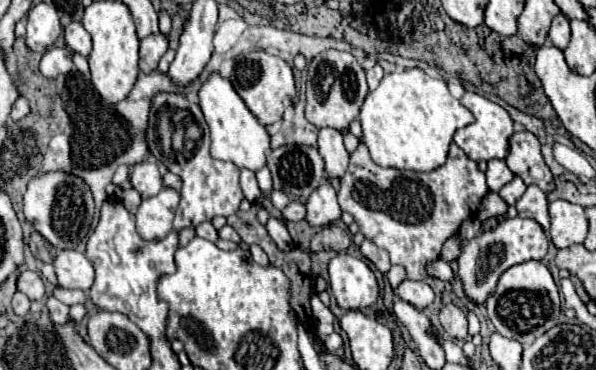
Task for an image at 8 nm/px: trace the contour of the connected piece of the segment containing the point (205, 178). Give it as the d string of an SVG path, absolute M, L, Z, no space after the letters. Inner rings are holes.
M159 93L149 111L147 141L153 157L183 179L181 203L173 221L173 229L177 233L185 227L197 227L203 221L211 221L217 215L229 217L239 209L243 199L239 187L239 169L233 163L217 161L209 155L209 127L195 103L189 103L181 95Z

